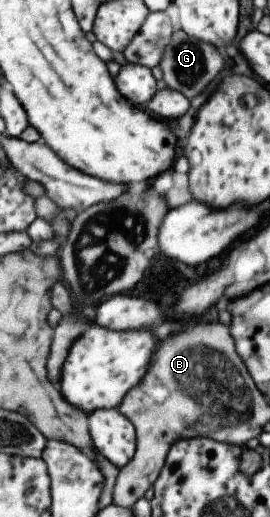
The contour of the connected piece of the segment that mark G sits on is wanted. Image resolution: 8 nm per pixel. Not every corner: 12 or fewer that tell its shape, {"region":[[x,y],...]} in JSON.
{"region":[[180,29],[159,67],[193,99],[223,71],[222,51]]}

